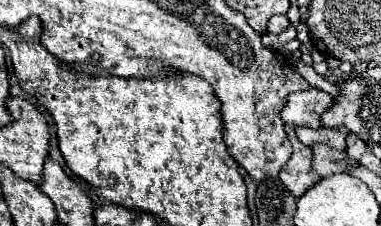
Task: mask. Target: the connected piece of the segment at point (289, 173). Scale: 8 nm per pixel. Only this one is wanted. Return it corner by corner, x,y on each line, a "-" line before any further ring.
285,124
287,130
287,138
293,144
293,154
289,158
289,162
281,168
279,172
279,180
287,186
287,190
295,196
301,198
315,182
321,180
321,176
313,170
311,160
313,160
313,152
309,146
303,146
299,142
295,134
295,126
293,124

